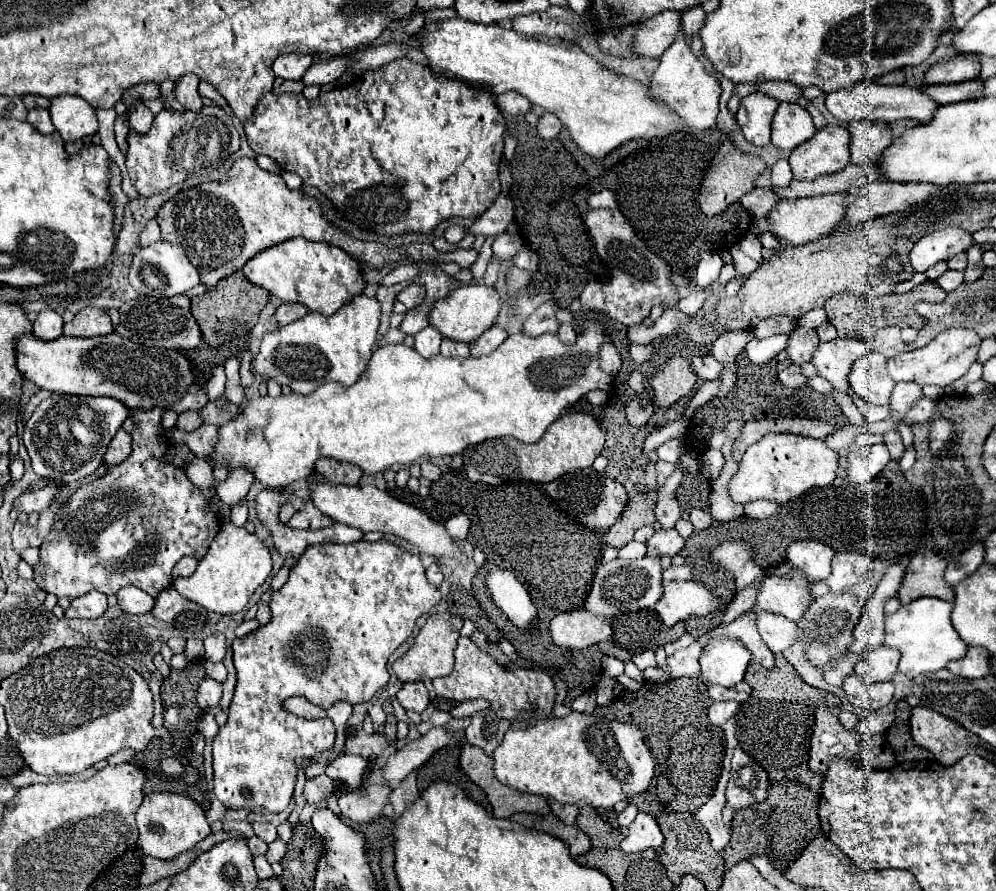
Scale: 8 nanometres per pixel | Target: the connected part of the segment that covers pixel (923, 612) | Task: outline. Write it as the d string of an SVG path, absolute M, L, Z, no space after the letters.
M922 597L922 599L916 599L914 603L902 605L892 615L886 615L884 645L894 647L902 653L900 671L906 677L916 677L920 673L934 673L946 667L946 663L962 659L966 655L968 647L952 627L950 611L952 611L952 603L932 599L932 597Z

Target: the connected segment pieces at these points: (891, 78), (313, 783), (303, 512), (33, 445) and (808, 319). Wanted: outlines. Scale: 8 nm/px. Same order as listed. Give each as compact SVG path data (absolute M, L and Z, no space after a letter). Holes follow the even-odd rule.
M892 71L888 75L880 75L876 81L878 83L884 83L884 85L904 85L906 83L904 71Z
M318 775L314 779L308 779L306 781L306 787L304 787L304 797L308 803L320 803L328 797L328 793L334 791L334 781L326 775Z
M306 501L304 507L300 511L296 511L292 515L292 519L286 523L288 527L296 527L296 529L322 529L322 527L328 527L332 525L334 521L326 515L322 515L312 501Z
M50 397L42 401L24 427L24 445L34 473L64 483L92 475L128 415L128 407L114 397ZM76 441L82 447L76 447Z
M812 309L812 311L808 311L804 317L798 319L798 325L800 325L800 327L814 327L814 329L816 329L816 327L822 325L824 321L828 321L824 309Z

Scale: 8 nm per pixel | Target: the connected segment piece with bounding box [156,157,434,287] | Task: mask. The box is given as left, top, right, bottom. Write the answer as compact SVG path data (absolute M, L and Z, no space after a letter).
M248 157L238 159L230 167L230 171L226 173L226 181L210 181L180 191L176 197L162 205L156 219L160 223L164 241L180 243L186 247L188 257L198 269L200 279L206 287L214 287L222 277L242 269L244 263L256 253L292 237L332 243L360 261L362 267L368 265L370 269L382 269L390 263L402 261L406 255L412 257L412 261L420 263L422 257L426 261L426 253L434 249L428 243L412 243L388 249L382 243L354 239L342 233L340 227L334 227L324 217L322 207L314 197L308 197L302 189L288 189L280 175L260 169L256 159Z

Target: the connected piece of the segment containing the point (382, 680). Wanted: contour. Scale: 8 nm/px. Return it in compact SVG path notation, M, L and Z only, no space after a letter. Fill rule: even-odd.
M358 541L358 543L352 543L352 545L336 545L336 543L324 543L324 545L310 545L302 557L296 561L296 565L290 569L290 577L288 581L284 583L282 589L274 591L272 593L272 599L270 599L270 609L272 609L272 621L264 627L260 627L258 631L242 637L242 639L236 639L232 649L234 649L234 665L236 665L236 671L238 671L238 683L236 683L236 693L234 693L234 699L232 699L232 705L228 709L228 723L224 727L220 727L218 735L214 737L214 743L212 743L212 753L214 753L214 793L216 797L228 807L228 809L266 809L266 811L272 811L272 813L280 813L288 807L290 799L292 799L292 791L294 791L294 783L296 783L296 765L294 765L294 759L296 757L314 757L322 751L328 751L332 749L334 745L334 723L324 717L324 719L314 719L314 721L308 721L308 719L300 719L288 711L282 709L282 701L288 699L288 697L304 697L308 699L310 703L322 707L322 709L328 709L332 707L336 701L348 701L348 703L364 703L364 701L370 701L370 697L386 687L390 675L388 675L388 669L386 669L386 663L388 663L388 657L392 655L392 651L396 647L400 647L410 635L412 635L412 629L414 629L414 623L420 615L428 613L434 605L438 605L442 601L442 593L436 585L432 585L428 579L426 579L426 571L424 571L424 565L420 561L420 555L416 553L410 553L406 549L402 549L400 545L394 545L394 543L388 543L388 541L376 541L376 543L370 543L370 541ZM244 789L248 789L250 797L244 797Z

